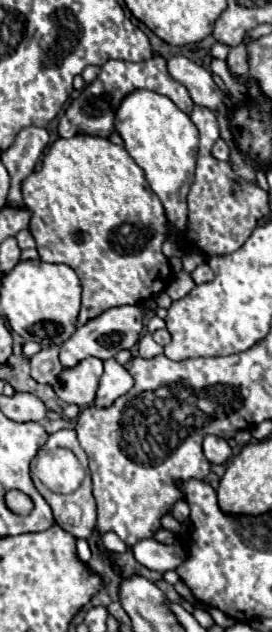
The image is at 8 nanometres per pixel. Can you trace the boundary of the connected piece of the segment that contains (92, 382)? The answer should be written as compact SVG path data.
M85 358L73 368L63 368L57 376L57 386L53 384L53 390L67 404L89 406L95 400L101 374L103 362L99 358Z

